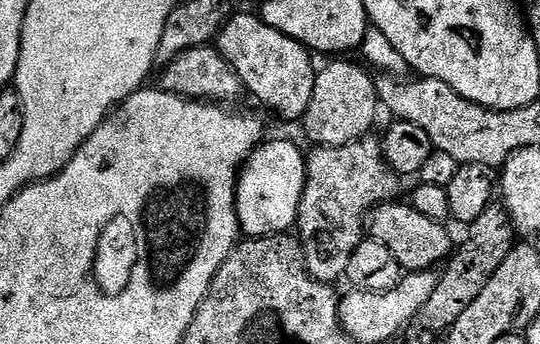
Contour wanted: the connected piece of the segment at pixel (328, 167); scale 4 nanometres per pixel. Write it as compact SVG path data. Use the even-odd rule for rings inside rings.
M373 136L342 146L318 146L308 155L306 186L299 204L295 234L305 254L309 275L330 284L344 279L347 260L367 238L367 219L377 206L394 201L402 179L393 169L380 141Z

